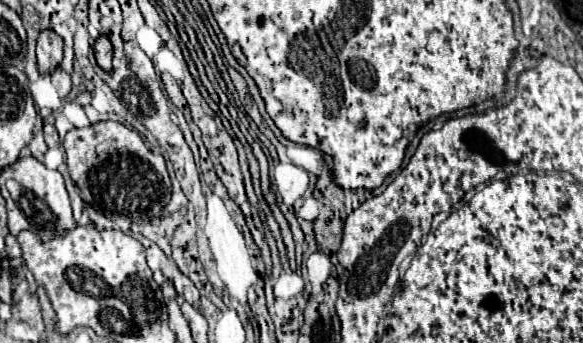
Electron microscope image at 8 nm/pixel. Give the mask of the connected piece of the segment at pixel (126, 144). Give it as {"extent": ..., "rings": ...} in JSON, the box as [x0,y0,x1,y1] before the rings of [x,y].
{"extent":[64,122,172,218],"rings":[[[96,122],[88,128],[72,128],[66,138],[64,138],[64,150],[66,150],[66,164],[70,170],[70,176],[74,180],[74,184],[80,188],[82,198],[86,198],[94,208],[102,210],[102,212],[110,212],[114,216],[124,216],[124,218],[138,218],[142,214],[156,218],[160,214],[160,210],[168,204],[170,200],[170,190],[172,190],[172,182],[170,176],[166,172],[166,164],[162,154],[154,154],[142,140],[142,136],[120,124],[120,122]]]}

